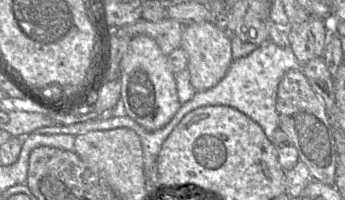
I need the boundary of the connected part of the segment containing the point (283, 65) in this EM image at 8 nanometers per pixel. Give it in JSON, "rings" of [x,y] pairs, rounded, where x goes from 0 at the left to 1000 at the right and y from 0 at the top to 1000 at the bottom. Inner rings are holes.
{"rings":[[[774,205],[722,275],[675,300],[649,390],[629,425],[597,455],[571,460],[559,440],[551,415],[551,380],[542,345],[507,365],[513,470],[528,525],[490,615],[452,655],[429,655],[365,570],[333,560],[330,580],[310,595],[267,595],[209,625],[119,635],[96,665],[125,675],[203,670],[223,680],[261,655],[336,640],[380,645],[406,690],[414,745],[417,860],[423,890],[432,890],[432,865],[452,820],[470,725],[501,645],[542,565],[586,530],[652,525],[701,560],[754,625],[774,690],[791,715],[794,665],[809,635],[809,590],[800,545],[806,425],[826,365],[843,345],[875,350],[875,325],[858,290],[846,240],[814,240],[791,210]]]}

